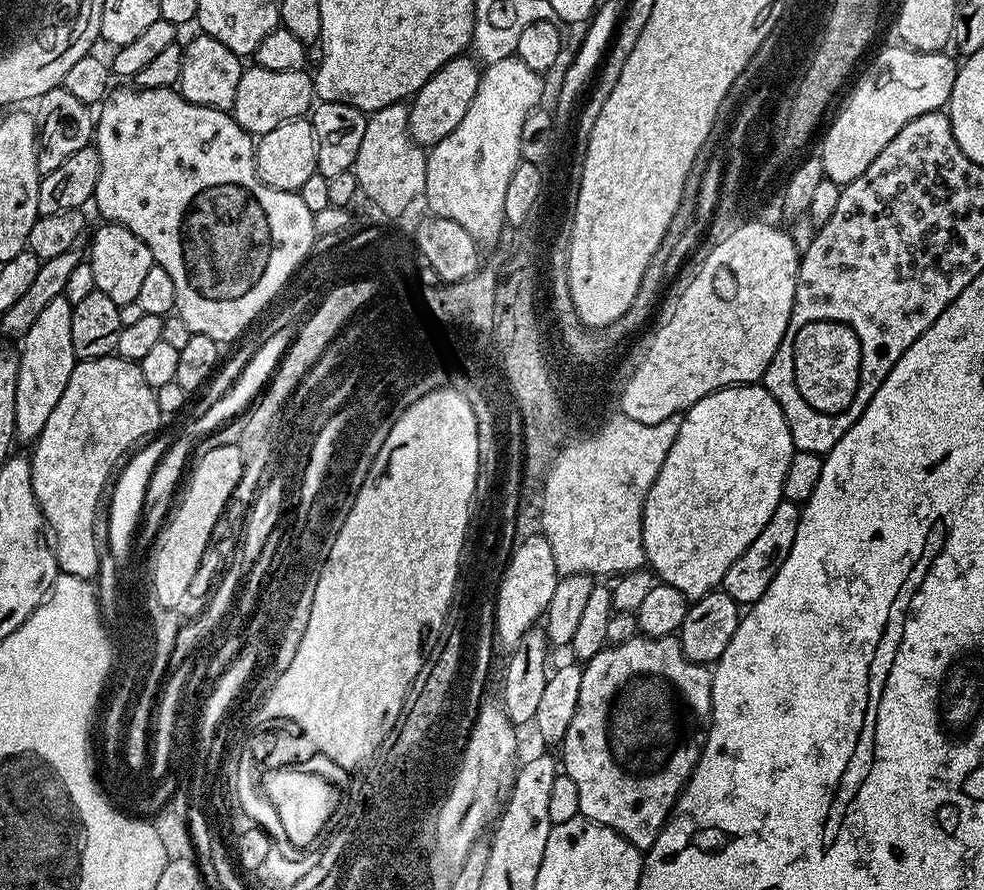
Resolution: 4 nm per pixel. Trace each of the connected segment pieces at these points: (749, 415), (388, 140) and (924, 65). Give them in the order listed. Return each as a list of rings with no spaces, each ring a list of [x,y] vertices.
[[[759,383],[720,388],[694,402],[683,413],[678,438],[674,438],[674,446],[670,446],[670,454],[666,454],[666,462],[662,462],[662,470],[658,470],[644,503],[644,558],[659,583],[682,590],[689,601],[717,591],[723,585],[726,570],[762,534],[762,526],[770,522],[774,506],[784,499],[782,482],[793,451],[782,406]]]
[[[405,103],[391,104],[371,113],[368,116],[368,122],[365,131],[365,137],[362,138],[361,148],[355,158],[353,172],[357,189],[362,196],[366,196],[386,217],[388,220],[395,220],[403,213],[405,207],[411,200],[418,196],[423,196],[426,184],[426,166],[427,153],[412,140],[408,133],[408,107]]]
[[[895,46],[896,48],[884,48],[872,60],[868,73],[856,84],[856,89],[848,96],[844,109],[836,116],[836,121],[828,128],[824,136],[824,145],[818,149],[818,155],[824,175],[827,179],[841,186],[848,184],[854,178],[858,178],[886,150],[886,146],[914,118],[918,118],[927,112],[939,112],[947,105],[950,94],[954,90],[954,78],[958,67],[957,61],[944,56],[943,51],[916,52],[913,48]]]

